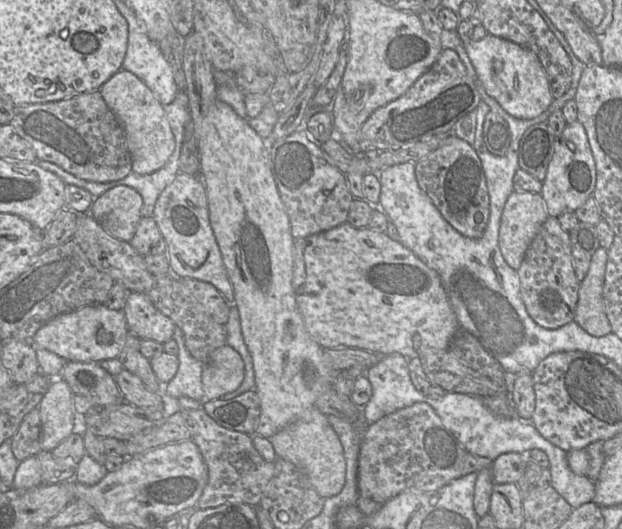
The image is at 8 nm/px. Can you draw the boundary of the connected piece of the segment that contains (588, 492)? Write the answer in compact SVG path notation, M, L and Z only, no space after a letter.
M535 428L528 433L535 443L535 449L544 451L549 459L549 470L551 472L551 486L575 509L581 505L592 502L595 495L595 484L588 476L574 474L567 463L567 452L545 439Z

